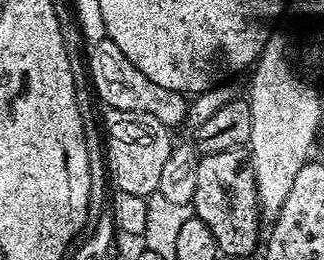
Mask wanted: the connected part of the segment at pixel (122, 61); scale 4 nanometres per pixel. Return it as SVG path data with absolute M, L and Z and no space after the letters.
M101 36L91 43L92 51L88 54L88 74L92 77L91 89L95 97L100 98L108 106L113 106L116 112L128 114L146 114L150 118L157 118L162 124L170 128L185 125L188 117L189 99L181 91L162 88L162 84L154 84L150 76L142 76L126 56L114 52L114 47L106 36Z

